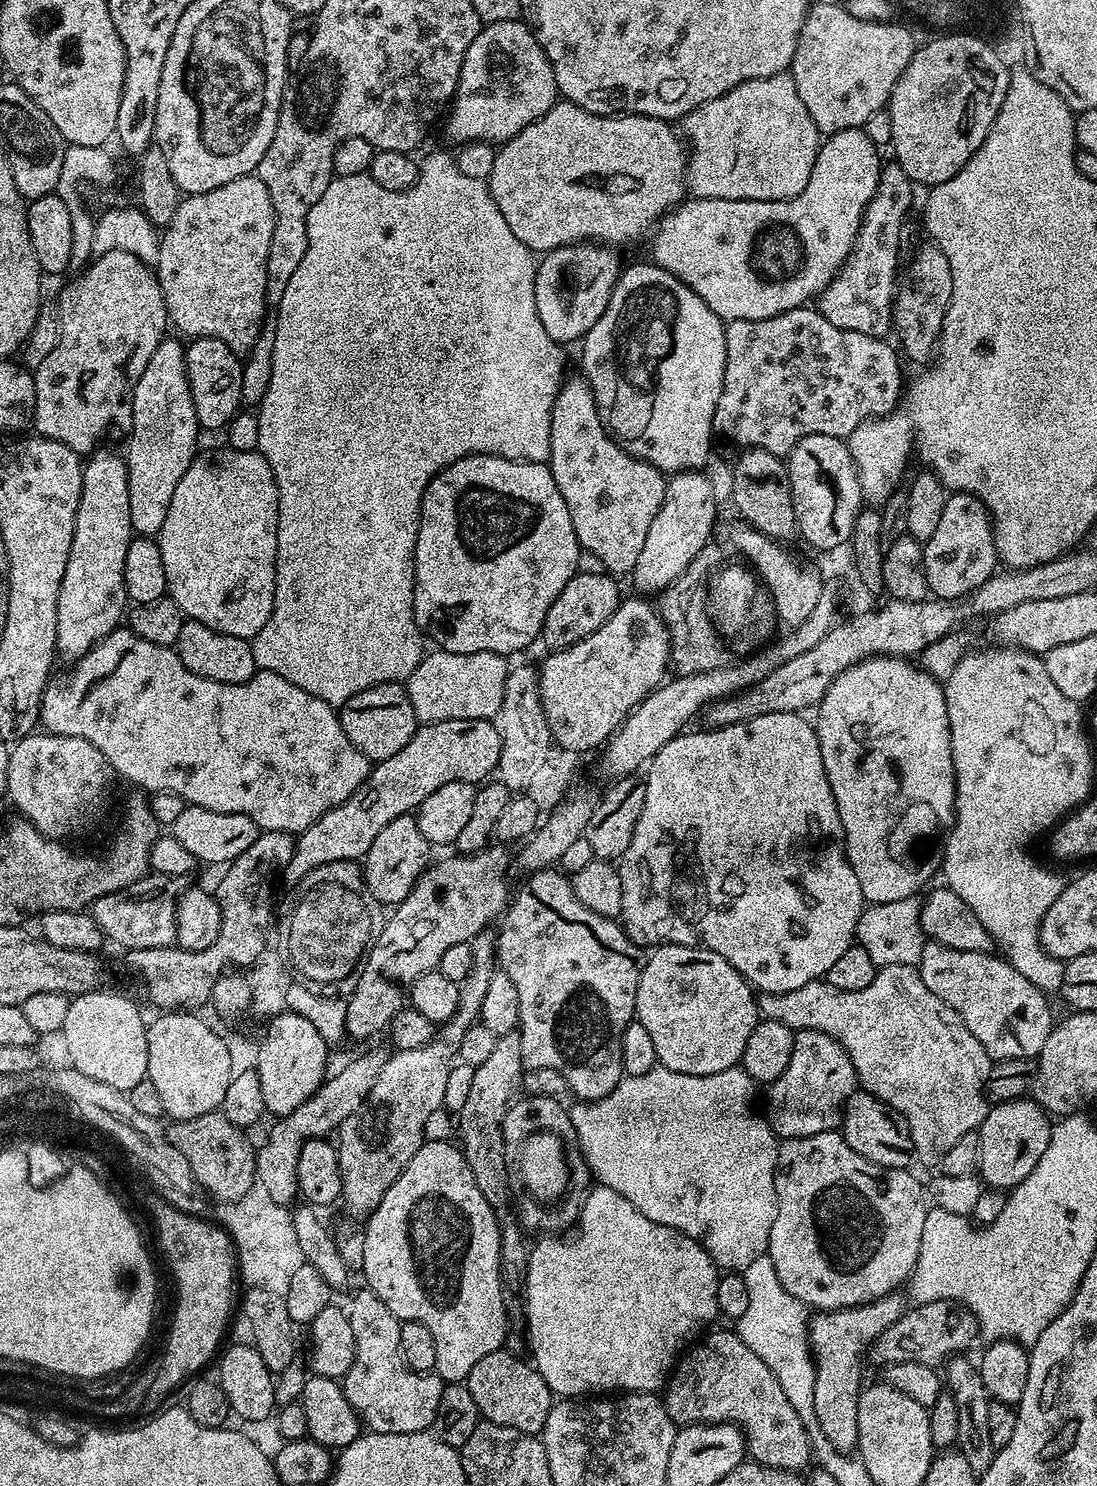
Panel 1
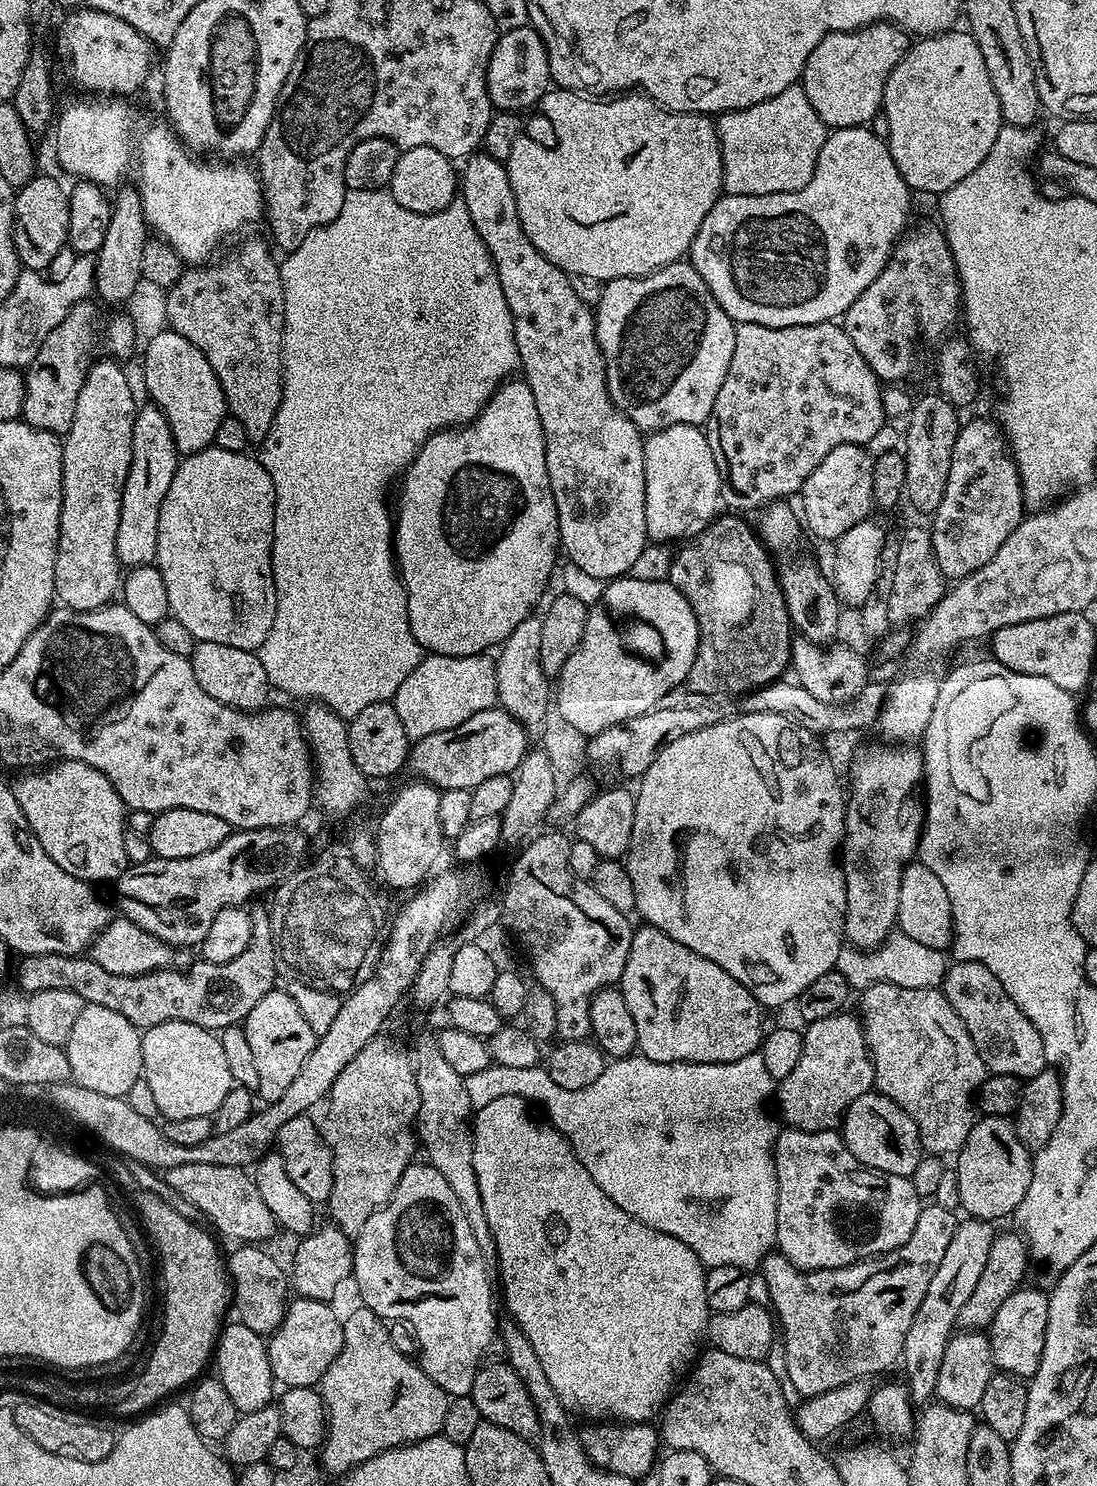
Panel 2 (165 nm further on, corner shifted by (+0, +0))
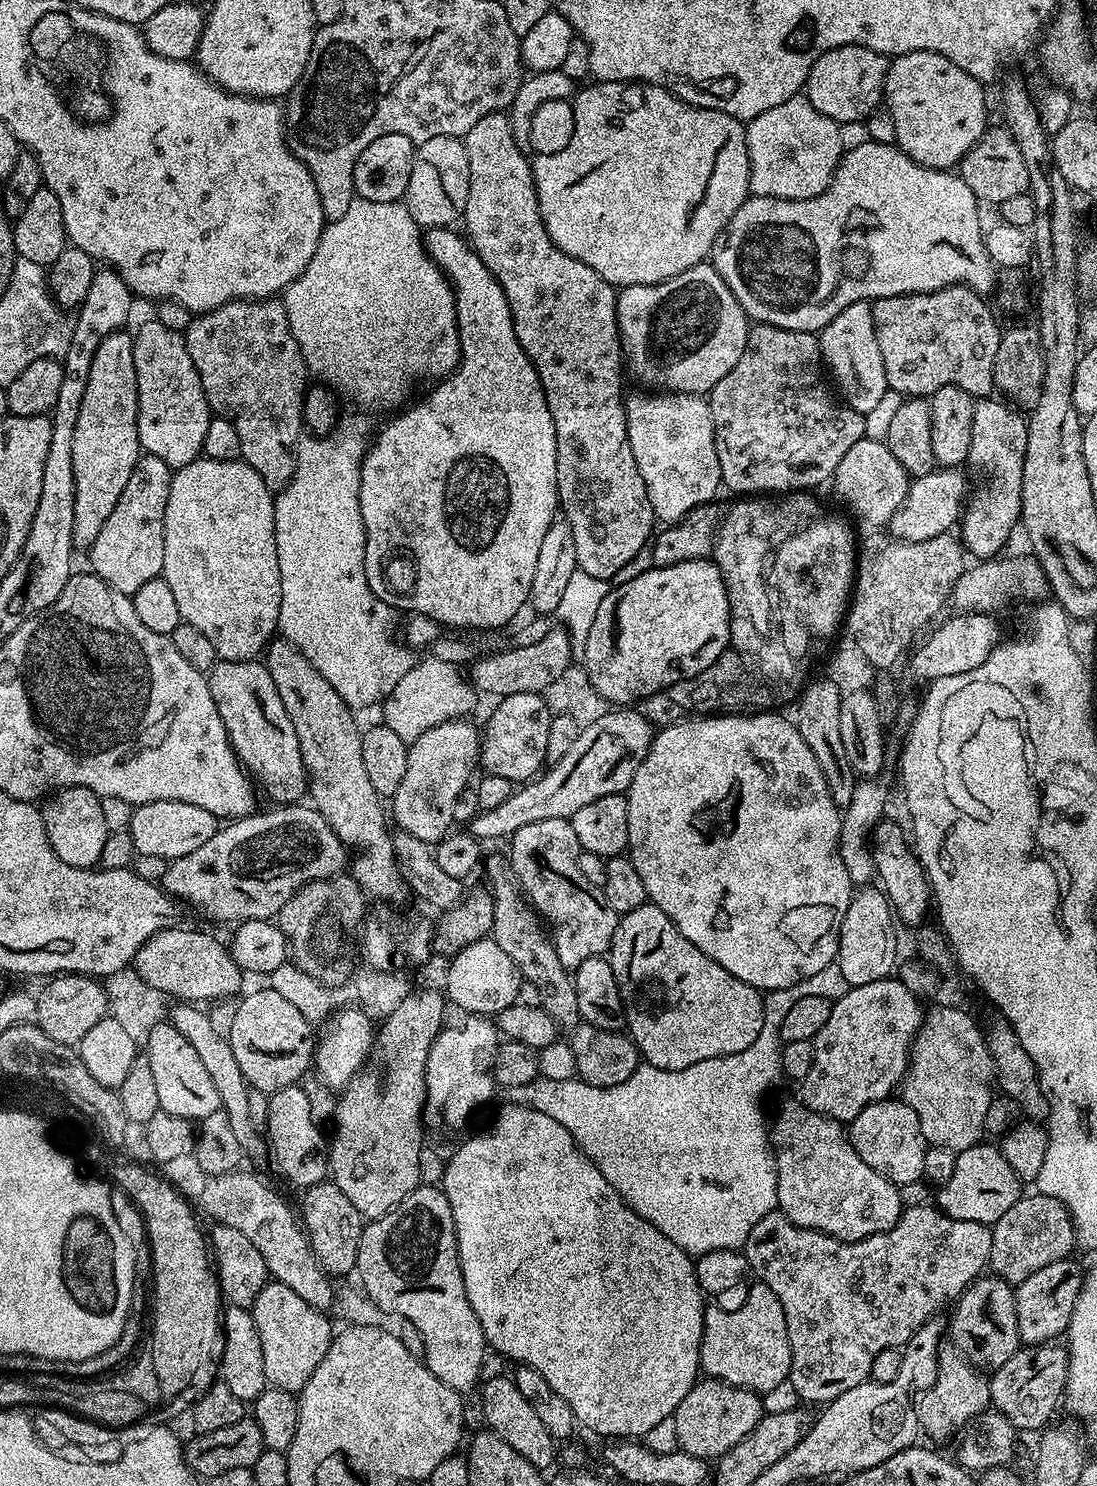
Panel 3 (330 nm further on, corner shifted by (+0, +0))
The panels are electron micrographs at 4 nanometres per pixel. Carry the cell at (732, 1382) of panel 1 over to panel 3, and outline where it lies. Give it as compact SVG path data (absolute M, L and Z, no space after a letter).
M701 1379L690 1394L682 1398L674 1413L674 1427L678 1430L679 1451L697 1456L705 1462L725 1456L744 1436L754 1430L762 1415L762 1400L748 1388L730 1386L721 1380Z

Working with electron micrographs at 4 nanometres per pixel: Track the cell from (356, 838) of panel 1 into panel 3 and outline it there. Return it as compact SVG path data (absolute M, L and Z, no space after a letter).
M539 692L510 694L499 701L500 704L482 724L480 738L479 767L487 775L506 778L513 782L527 782L545 767L546 737L550 735L553 713Z

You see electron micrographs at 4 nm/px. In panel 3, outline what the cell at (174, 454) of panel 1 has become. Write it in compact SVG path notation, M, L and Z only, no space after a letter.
M141 455L139 462L134 466L134 474L130 474L130 482L126 482L126 487L122 489L118 506L110 510L110 518L106 518L98 538L94 538L91 548L87 549L86 556L92 559L90 568L96 577L127 596L132 597L138 586L157 579L164 571L164 515L166 498L170 498L172 473L173 469L168 468L166 462L162 462L160 458Z

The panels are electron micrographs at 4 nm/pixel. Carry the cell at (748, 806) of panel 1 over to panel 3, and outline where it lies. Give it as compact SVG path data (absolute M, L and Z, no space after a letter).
M708 714L703 718L684 718L678 724L661 727L652 737L652 745L626 793L628 798L628 847L626 855L631 860L634 870L642 877L642 886L646 886L648 900L702 954L714 958L722 970L730 970L734 978L742 978L750 986L764 992L773 992L779 988L789 988L810 974L818 974L825 966L830 966L836 959L840 945L842 918L854 895L854 886L846 866L842 866L840 853L840 817L841 809L836 807L826 790L826 778L822 778L822 769L806 746L802 734L798 734L791 719L783 720L776 714Z

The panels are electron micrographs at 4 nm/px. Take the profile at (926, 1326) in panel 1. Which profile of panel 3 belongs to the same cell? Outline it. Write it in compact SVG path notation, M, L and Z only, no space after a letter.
M1039 1194L1021 1195L1019 1200L998 1218L996 1224L991 1225L992 1245L990 1246L990 1258L988 1259L988 1268L1001 1280L1007 1284L1017 1285L1026 1282L1030 1274L1042 1270L1042 1266L1050 1266L1050 1262L1069 1259L1071 1248L1076 1244L1076 1231L1072 1225L1072 1215L1066 1210L1066 1206L1060 1200L1055 1200L1049 1196Z

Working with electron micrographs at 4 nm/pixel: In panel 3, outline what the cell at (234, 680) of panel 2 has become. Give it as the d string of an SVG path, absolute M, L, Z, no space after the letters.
M217 659L211 672L207 673L207 678L210 698L214 698L214 706L218 706L218 714L228 731L230 746L240 759L244 771L258 785L259 791L263 795L265 792L276 806L303 801L308 791L308 775L302 762L302 750L298 746L298 734L294 734L294 722L290 722L290 714L286 714L282 698L278 698L278 690L274 686L274 678L270 678L268 667L259 659Z

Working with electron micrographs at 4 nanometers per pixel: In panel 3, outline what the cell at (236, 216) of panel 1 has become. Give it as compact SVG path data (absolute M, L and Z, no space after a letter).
M283 299L231 300L230 303L218 306L214 310L199 313L193 319L192 325L182 335L190 358L194 358L194 370L198 370L198 378L202 378L202 390L206 394L208 407L212 409L215 415L226 418L226 422L230 422L230 426L234 426L234 430L238 433L240 459L244 460L250 466L254 466L254 470L258 470L258 474L262 476L262 482L266 482L268 488L283 490L290 482L290 478L296 469L296 446L302 439L300 428L303 429L305 427L304 394L306 391L306 383L304 384L304 379L309 379L310 376L308 368L304 365L302 354L298 350L298 342L294 342L294 338L292 337L290 322L286 318Z

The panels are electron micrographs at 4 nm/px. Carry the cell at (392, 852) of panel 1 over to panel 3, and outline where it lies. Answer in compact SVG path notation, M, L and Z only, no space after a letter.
M457 718L442 722L441 725L426 730L416 741L409 743L406 775L403 776L398 790L390 797L390 816L394 824L394 819L396 819L397 825L395 824L395 827L431 846L437 845L441 839L449 834L454 824L452 819L454 801L458 798L458 794L462 794L464 788L469 787L470 781L473 779L472 767L475 769L478 764L482 732L477 725L475 728L470 721L471 719L468 718Z

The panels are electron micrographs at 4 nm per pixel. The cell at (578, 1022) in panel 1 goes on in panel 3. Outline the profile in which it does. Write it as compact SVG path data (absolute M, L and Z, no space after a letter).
M546 818L546 822L530 822L510 837L510 844L514 874L527 901L550 929L562 966L575 970L586 958L605 955L612 946L618 913L606 902L603 888L594 886L578 870L576 856L582 849L572 821Z

